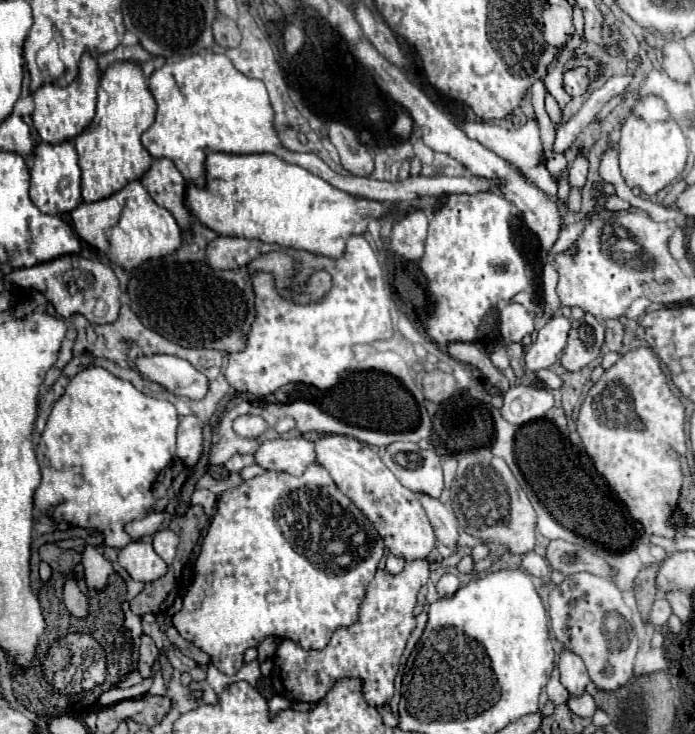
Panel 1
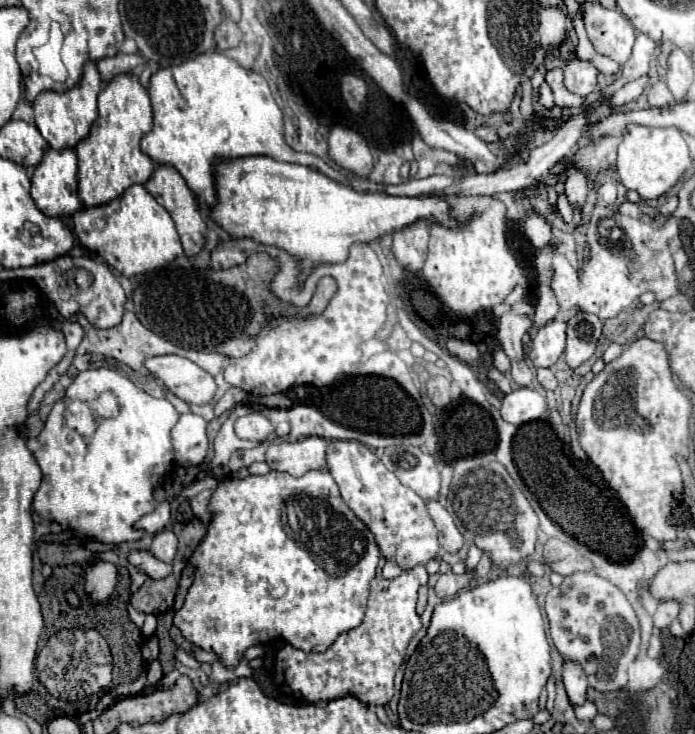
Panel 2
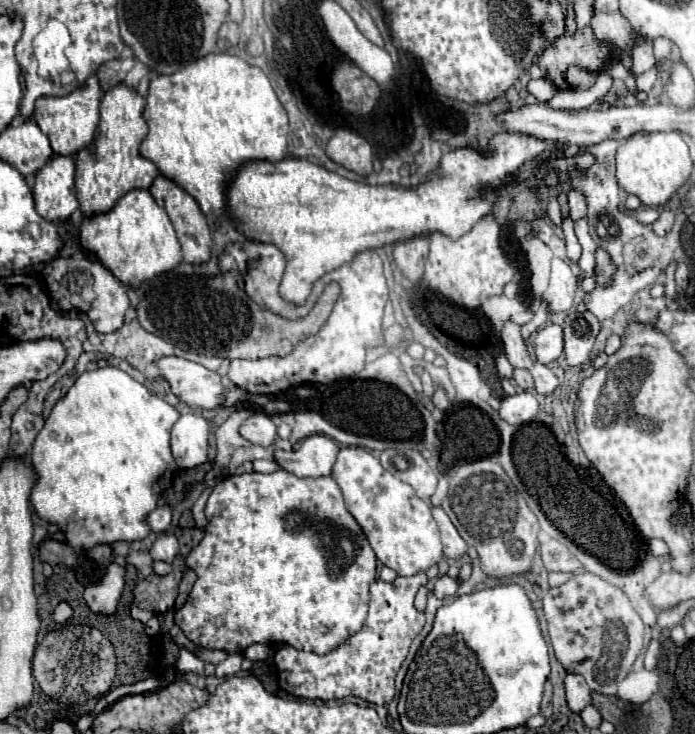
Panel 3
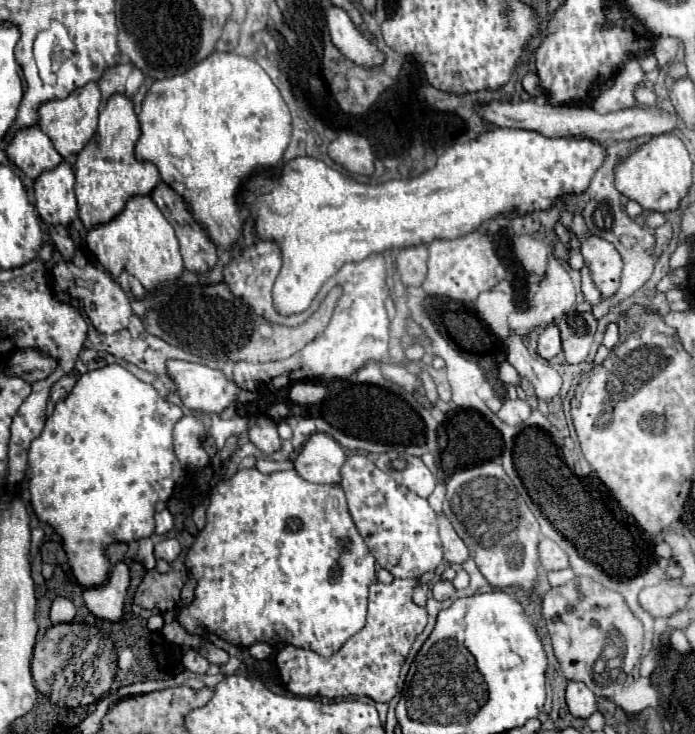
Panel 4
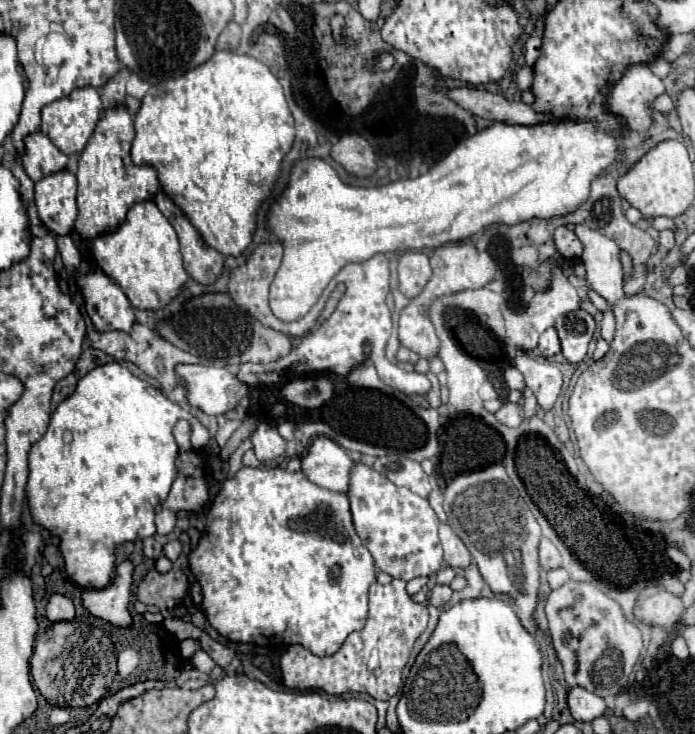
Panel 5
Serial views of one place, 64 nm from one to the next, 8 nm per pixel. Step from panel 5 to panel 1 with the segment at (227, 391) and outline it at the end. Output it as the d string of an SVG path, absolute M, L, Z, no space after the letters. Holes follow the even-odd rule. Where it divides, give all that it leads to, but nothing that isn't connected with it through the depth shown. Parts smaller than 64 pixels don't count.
M140 356L134 360L134 368L144 380L156 382L180 398L200 400L208 392L208 378L200 374L190 362L176 356Z

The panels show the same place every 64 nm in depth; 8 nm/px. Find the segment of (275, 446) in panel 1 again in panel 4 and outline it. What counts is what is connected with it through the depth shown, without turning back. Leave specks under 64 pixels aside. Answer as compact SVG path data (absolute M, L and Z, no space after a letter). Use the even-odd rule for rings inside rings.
M312 434L300 450L300 456L292 460L294 470L310 482L338 484L344 448L328 434Z

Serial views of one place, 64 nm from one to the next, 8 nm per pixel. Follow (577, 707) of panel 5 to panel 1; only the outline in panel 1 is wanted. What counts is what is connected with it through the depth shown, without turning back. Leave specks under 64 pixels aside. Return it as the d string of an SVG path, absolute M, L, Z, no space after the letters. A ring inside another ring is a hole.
M562 648L560 652L558 670L560 670L560 682L570 694L582 694L586 684L590 682L582 658L568 648Z

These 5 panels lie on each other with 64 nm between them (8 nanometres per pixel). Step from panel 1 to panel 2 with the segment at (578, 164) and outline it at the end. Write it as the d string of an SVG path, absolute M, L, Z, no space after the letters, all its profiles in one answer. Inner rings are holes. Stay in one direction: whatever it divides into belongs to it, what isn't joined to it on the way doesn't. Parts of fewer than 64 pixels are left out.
M576 166L568 168L568 178L564 182L564 190L566 190L566 196L572 206L582 206L586 202L586 194L588 194L586 174Z

